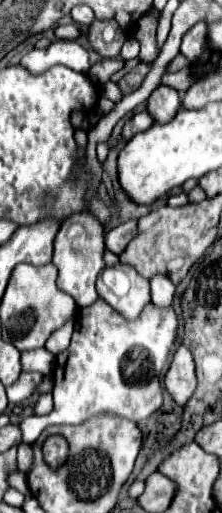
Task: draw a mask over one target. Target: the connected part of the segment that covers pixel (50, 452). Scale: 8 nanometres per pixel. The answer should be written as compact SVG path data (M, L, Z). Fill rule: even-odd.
M55 435L55 437L49 437L43 445L43 455L45 455L45 461L51 465L51 467L57 467L63 463L63 459L67 457L67 443L63 437Z

